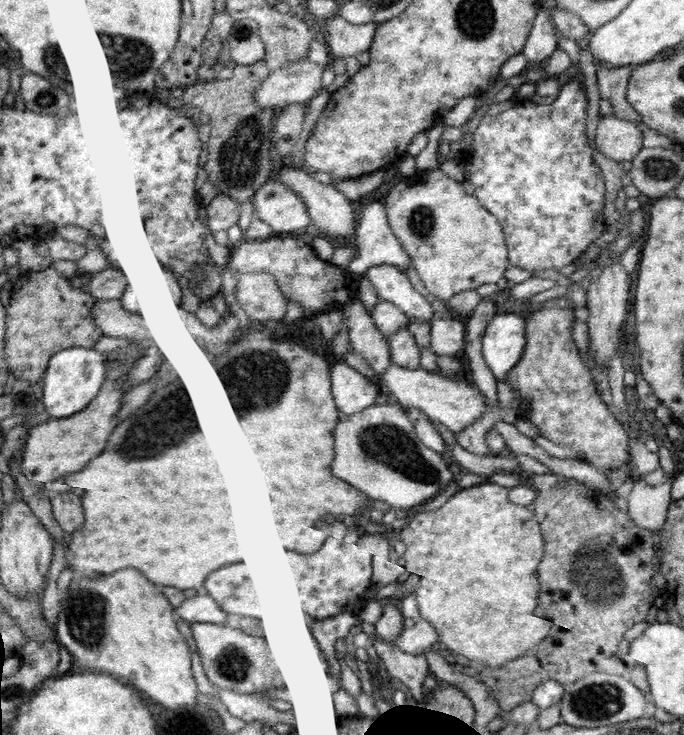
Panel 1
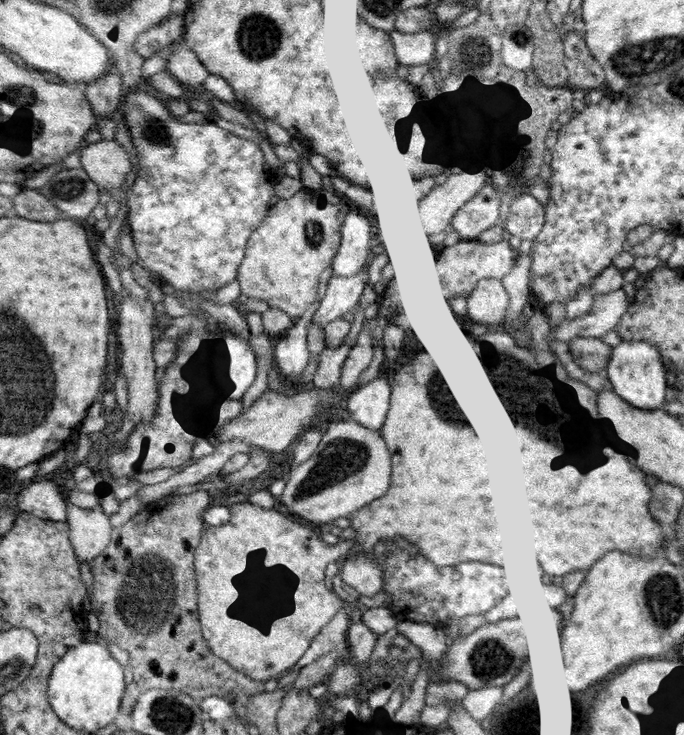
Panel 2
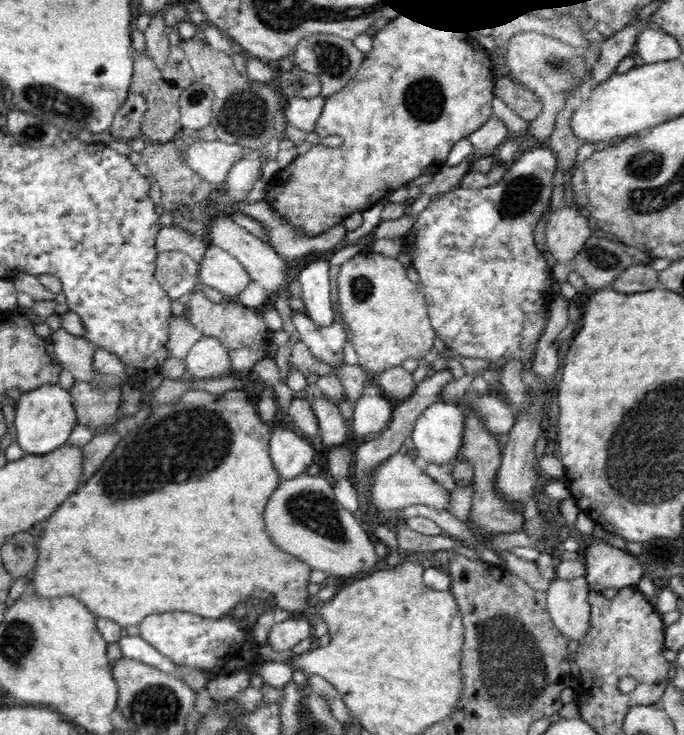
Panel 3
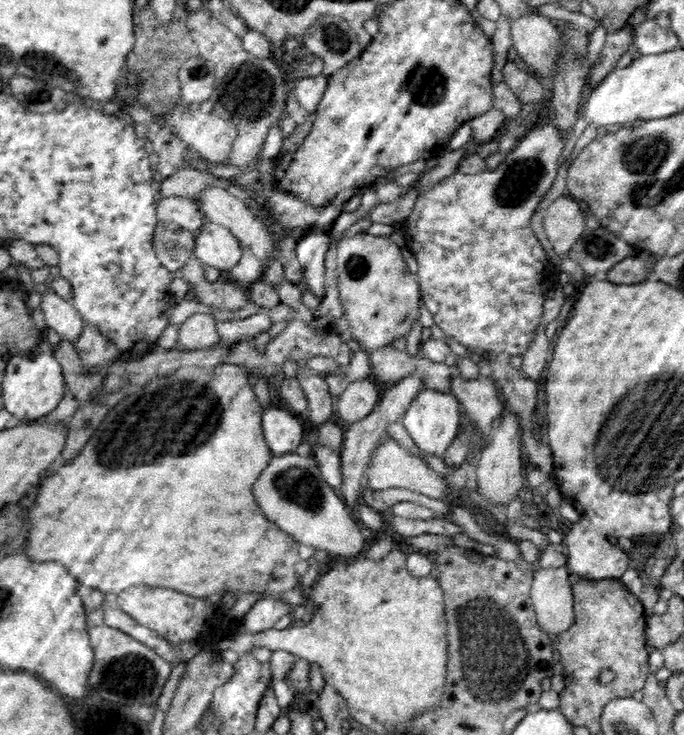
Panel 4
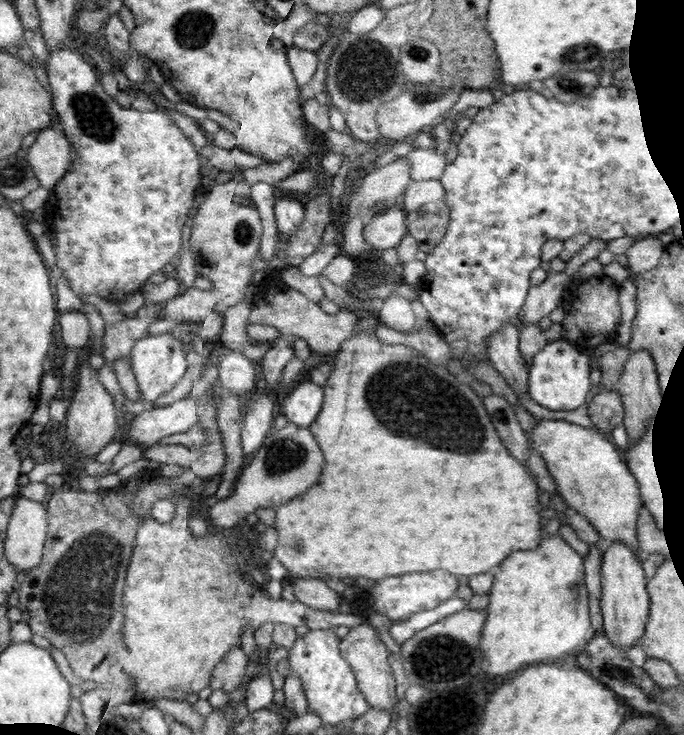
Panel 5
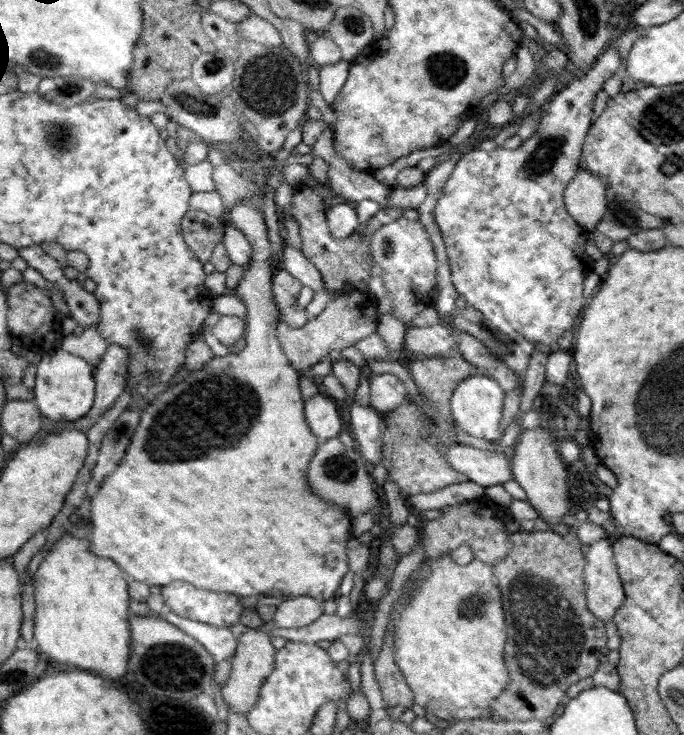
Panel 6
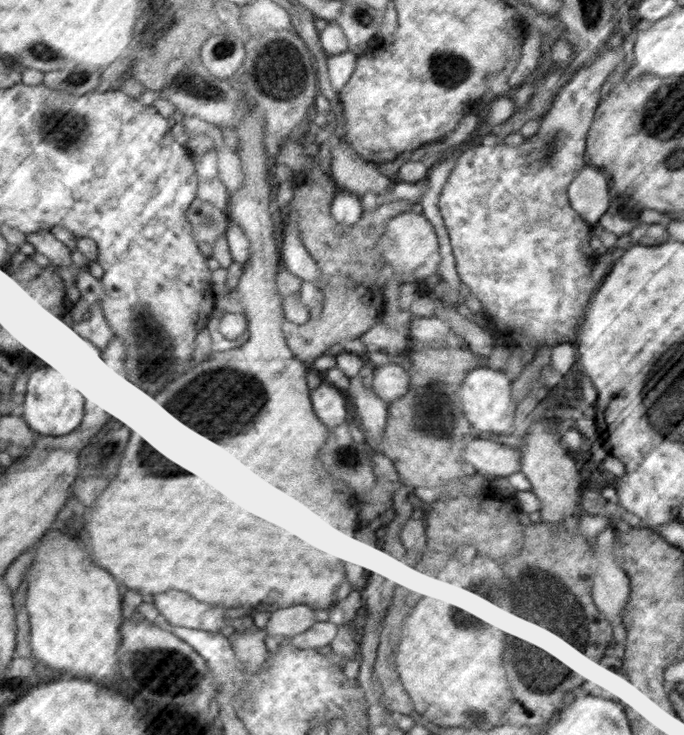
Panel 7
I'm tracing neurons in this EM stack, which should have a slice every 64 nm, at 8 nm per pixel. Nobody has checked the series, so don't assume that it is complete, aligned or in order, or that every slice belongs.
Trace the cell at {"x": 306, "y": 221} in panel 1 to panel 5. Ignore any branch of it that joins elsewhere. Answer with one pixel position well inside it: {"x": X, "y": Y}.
{"x": 384, "y": 231}

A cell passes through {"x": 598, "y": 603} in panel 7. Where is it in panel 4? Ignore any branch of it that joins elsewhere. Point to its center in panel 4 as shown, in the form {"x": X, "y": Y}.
{"x": 552, "y": 597}

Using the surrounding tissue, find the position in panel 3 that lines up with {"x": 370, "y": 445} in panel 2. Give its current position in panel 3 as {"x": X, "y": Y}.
{"x": 285, "y": 497}

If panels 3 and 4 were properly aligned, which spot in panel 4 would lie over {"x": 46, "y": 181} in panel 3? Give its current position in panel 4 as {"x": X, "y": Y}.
{"x": 45, "y": 149}

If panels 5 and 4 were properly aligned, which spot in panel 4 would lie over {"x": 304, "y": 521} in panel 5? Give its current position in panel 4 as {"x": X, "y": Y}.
{"x": 273, "y": 548}

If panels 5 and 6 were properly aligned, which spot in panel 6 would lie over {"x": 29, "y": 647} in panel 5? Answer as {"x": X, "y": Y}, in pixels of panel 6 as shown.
{"x": 595, "y": 688}

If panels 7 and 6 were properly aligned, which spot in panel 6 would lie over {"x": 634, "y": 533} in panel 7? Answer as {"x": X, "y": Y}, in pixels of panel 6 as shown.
{"x": 628, "y": 543}

